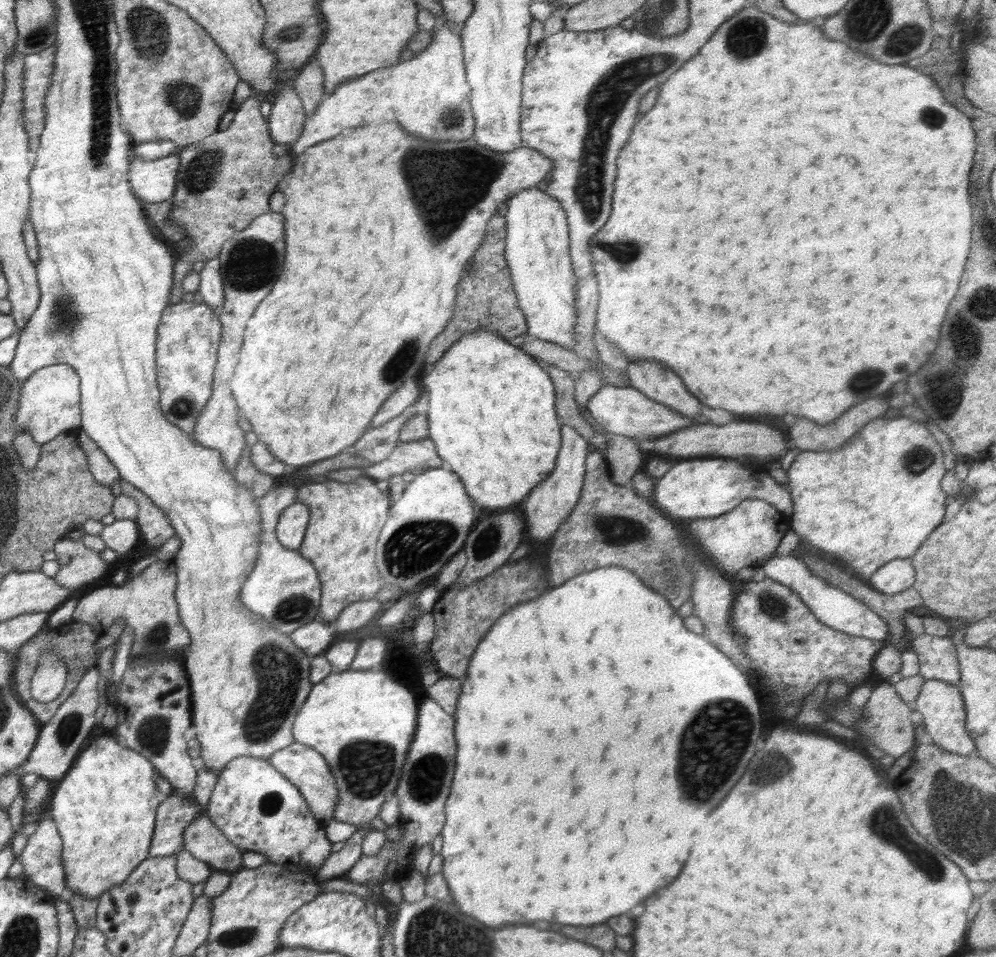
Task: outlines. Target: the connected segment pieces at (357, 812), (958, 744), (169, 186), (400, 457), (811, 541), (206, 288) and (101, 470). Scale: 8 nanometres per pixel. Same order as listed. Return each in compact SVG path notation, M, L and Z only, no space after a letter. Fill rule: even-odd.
M343 670L330 673L313 684L307 699L293 722L292 734L296 742L317 750L334 777L339 795L334 818L348 824L366 824L378 816L382 804L395 792L402 767L413 741L417 725L418 707L408 688L392 682L384 672L374 670Z
M935 678L926 679L911 706L915 715L923 721L929 742L933 742L945 751L959 755L969 755L975 749L974 741L965 727L965 704L963 696L959 693L959 686Z
M178 152L155 161L145 161L132 155L131 185L141 201L154 204L171 198L177 185L179 158Z
M428 437L412 442L401 442L384 459L365 468L364 474L376 482L388 481L393 474L413 472L415 475L429 468L445 467L437 455L434 442Z
M886 416L875 418L874 421L864 425L851 440L846 441L835 451L801 451L786 471L790 486L789 494L793 502L793 515L790 516L792 530L801 538L802 545L808 544L807 549L812 548L816 552L828 553L830 558L844 562L845 568L852 568L854 574L863 581L868 581L876 570L888 562L912 558L928 535L943 522L946 514L945 500L947 495L942 491L941 486L942 479L947 473L943 451L944 448L928 431L927 425L923 425L911 417L889 418Z
M219 257L205 261L200 270L200 288L198 291L204 299L204 304L210 306L212 310L220 311L224 304L224 281L220 274L221 266Z
M84 430L75 432L79 446L86 451L87 462L90 465L90 471L98 483L104 486L111 486L119 478L118 469L108 460L108 457L98 448L98 445L84 432Z

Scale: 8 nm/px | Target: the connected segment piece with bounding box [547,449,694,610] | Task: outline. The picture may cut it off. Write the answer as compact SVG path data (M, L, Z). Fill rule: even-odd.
M592 449L585 460L585 477L582 494L572 514L564 519L553 534L550 554L548 554L548 582L550 587L560 586L568 579L579 574L607 566L628 569L636 574L648 588L659 592L677 610L691 597L691 586L694 580L693 568L685 560L687 548L677 538L674 523L653 508L646 499L636 495L630 486L616 485L610 478L611 471L605 458L598 450Z

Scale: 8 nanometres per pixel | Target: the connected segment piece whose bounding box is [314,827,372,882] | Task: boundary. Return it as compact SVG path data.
M371 828L355 832L343 842L343 847L338 851L334 850L328 858L325 858L319 872L314 874L321 882L336 877L346 877L347 872L362 858L361 844L364 837L371 831Z

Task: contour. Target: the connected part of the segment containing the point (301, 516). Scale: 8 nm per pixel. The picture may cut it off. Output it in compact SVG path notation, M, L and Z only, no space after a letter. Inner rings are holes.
M299 500L292 503L280 516L275 533L280 546L299 550L308 527L310 512Z

